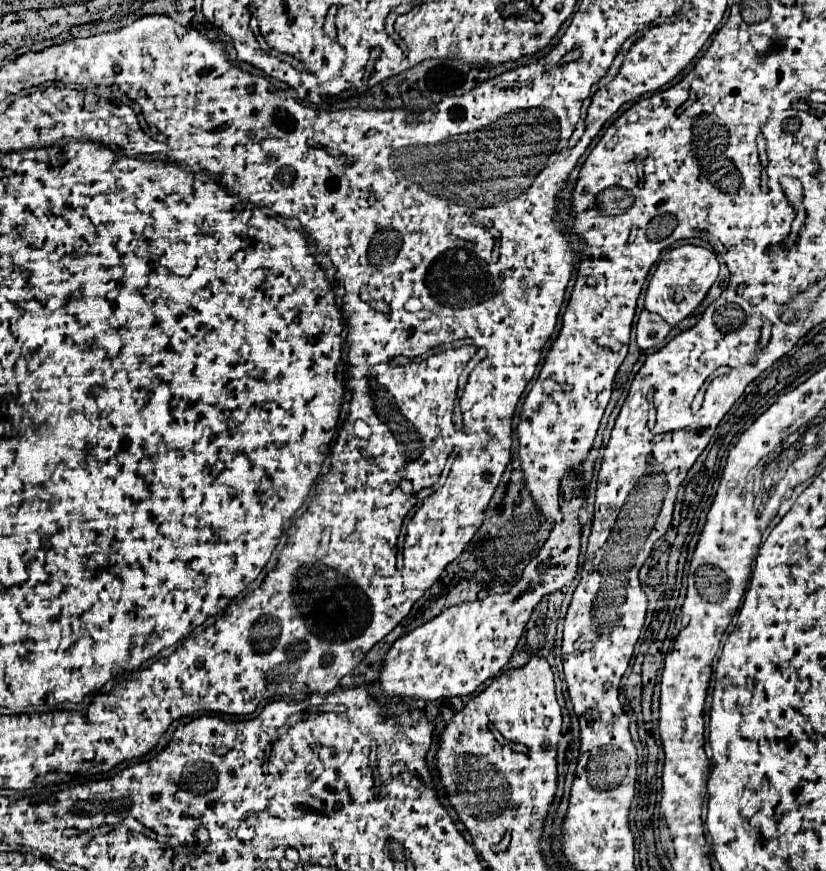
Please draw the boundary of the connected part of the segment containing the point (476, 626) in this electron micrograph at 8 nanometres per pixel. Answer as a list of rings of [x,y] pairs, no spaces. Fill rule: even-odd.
[[[577,469],[577,479],[569,479],[569,471],[565,473],[565,479],[561,481],[561,491],[565,491],[565,503],[561,503],[563,521],[553,527],[547,543],[529,561],[521,581],[517,581],[511,591],[503,595],[489,595],[483,601],[449,607],[429,623],[393,643],[381,667],[381,687],[385,695],[413,699],[473,695],[481,683],[495,677],[509,663],[517,641],[543,595],[565,587],[577,575],[581,547],[579,509],[583,507],[585,489],[581,477],[581,469]]]

